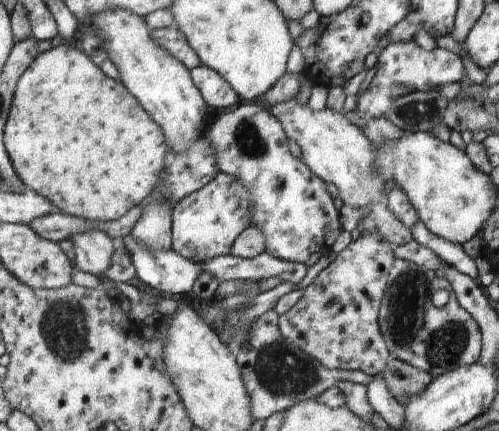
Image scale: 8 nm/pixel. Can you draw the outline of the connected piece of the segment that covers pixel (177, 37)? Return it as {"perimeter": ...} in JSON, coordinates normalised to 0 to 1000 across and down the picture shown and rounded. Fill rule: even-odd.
{"perimeter":[[[351,60],[307,70],[305,84],[317,107],[337,118],[357,144],[369,146],[381,167],[397,153],[407,153],[401,130],[381,109],[373,84],[361,70],[353,70]]]}

